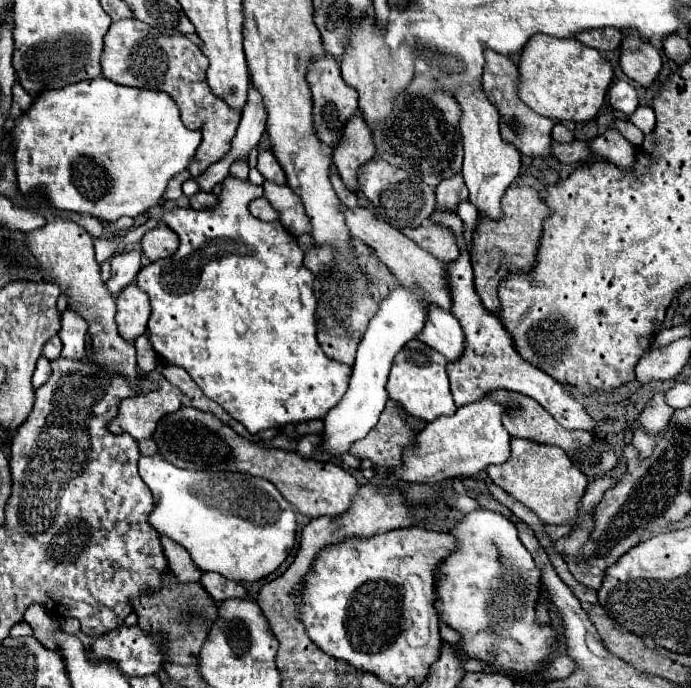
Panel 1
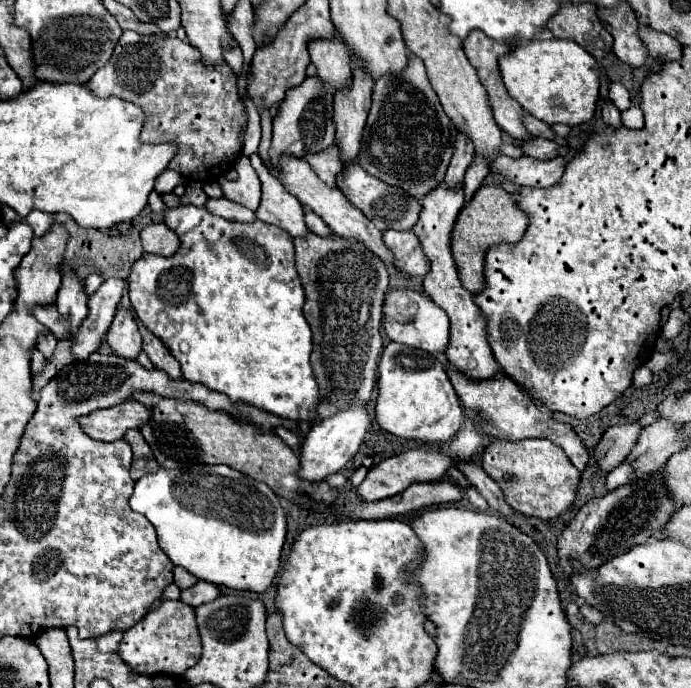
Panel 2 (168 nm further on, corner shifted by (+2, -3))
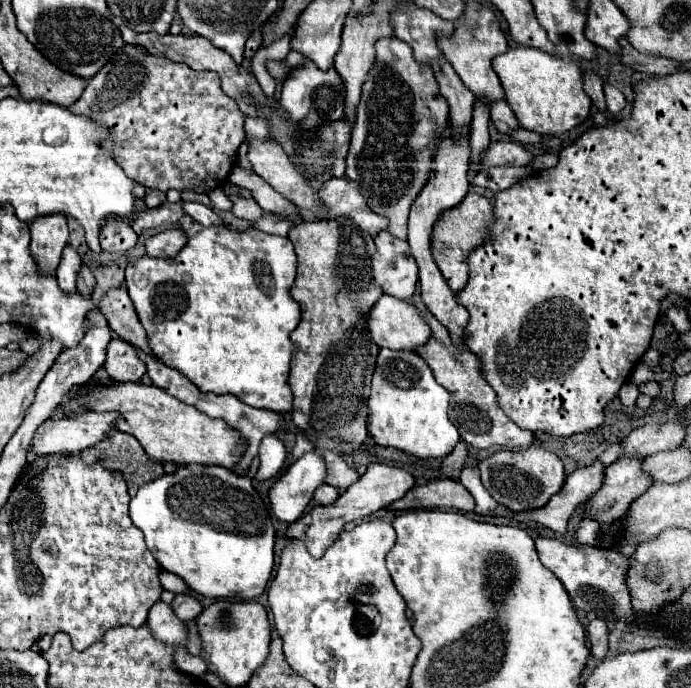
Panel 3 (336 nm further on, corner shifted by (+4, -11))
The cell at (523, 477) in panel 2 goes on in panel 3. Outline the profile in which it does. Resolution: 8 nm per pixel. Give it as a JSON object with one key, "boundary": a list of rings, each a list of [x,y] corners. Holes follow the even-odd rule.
{"boundary":[[[537,445],[517,451],[495,451],[493,455],[489,455],[479,463],[479,471],[481,481],[485,489],[491,493],[491,497],[499,505],[505,505],[515,513],[545,507],[549,499],[561,491],[567,479],[563,471],[563,461],[555,453]]]}

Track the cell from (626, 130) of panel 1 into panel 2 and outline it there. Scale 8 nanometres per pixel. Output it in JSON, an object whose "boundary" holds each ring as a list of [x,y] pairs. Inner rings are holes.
{"boundary":[[[611,101],[603,103],[601,113],[603,113],[603,119],[609,127],[621,127],[621,111]]]}

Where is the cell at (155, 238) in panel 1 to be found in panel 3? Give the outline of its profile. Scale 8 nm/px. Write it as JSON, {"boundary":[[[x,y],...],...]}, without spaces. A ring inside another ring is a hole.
{"boundary":[[[169,229],[145,239],[145,251],[149,257],[175,257],[185,243],[187,237],[181,229]]]}

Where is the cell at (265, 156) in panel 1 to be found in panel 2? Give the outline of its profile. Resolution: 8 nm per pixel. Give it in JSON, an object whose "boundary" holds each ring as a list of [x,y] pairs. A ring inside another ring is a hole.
{"boundary":[[[307,77],[299,87],[291,87],[291,91],[287,91],[273,119],[273,143],[269,151],[271,161],[275,167],[279,167],[279,157],[283,153],[293,153],[293,151],[319,153],[329,145],[333,145],[331,135],[335,135],[333,95],[327,91],[327,87],[323,87],[323,83],[319,83],[319,79]]]}

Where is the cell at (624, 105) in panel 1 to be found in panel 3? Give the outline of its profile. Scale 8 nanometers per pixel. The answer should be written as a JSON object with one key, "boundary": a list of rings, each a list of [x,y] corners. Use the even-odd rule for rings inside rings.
{"boundary":[[[605,83],[605,99],[609,113],[619,113],[625,107],[625,97],[619,89],[615,89],[611,83]]]}

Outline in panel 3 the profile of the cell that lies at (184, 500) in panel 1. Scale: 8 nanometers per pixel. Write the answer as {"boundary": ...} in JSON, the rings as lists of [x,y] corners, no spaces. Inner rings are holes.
{"boundary":[[[187,465],[139,487],[137,495],[131,499],[129,515],[133,525],[143,531],[147,549],[155,555],[159,565],[185,579],[195,593],[213,599],[239,597],[249,601],[265,591],[273,571],[275,527],[263,499],[251,483],[251,477],[235,475],[221,467]]]}

